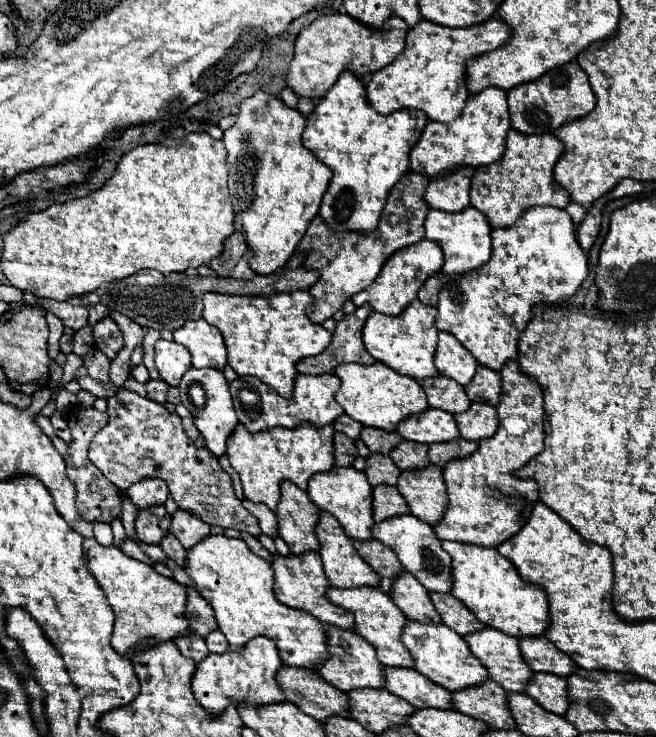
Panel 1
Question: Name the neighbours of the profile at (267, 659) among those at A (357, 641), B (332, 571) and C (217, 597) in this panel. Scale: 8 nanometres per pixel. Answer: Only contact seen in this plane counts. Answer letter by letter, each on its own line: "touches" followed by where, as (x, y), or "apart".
A: apart
B: apart
C: touches (262, 636)

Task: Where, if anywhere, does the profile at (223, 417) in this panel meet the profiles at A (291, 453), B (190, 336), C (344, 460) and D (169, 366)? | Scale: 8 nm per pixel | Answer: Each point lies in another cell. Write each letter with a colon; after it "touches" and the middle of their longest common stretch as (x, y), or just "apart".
A: touches (229, 438)
B: touches (207, 367)
C: apart
D: touches (182, 376)

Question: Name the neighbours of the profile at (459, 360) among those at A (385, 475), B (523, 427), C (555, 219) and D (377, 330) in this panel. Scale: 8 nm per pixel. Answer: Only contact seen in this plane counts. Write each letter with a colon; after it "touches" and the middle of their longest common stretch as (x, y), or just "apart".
A: apart
B: apart
C: touches (464, 348)
D: touches (434, 353)

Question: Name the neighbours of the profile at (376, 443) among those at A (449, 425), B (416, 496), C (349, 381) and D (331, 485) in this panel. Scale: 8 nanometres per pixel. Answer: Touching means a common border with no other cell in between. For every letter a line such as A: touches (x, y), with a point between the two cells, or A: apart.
A: touches (399, 435)
B: apart
C: touches (379, 429)
D: apart

